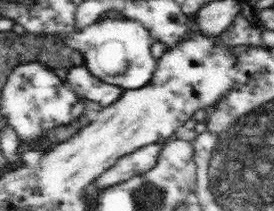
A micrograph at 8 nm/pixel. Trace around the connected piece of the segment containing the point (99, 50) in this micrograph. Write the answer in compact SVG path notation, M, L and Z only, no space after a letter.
M97 20L83 32L60 36L64 44L76 49L84 56L85 66L105 83L113 84L124 90L136 90L148 84L157 67L157 61L150 53L153 40L144 26L135 20Z

